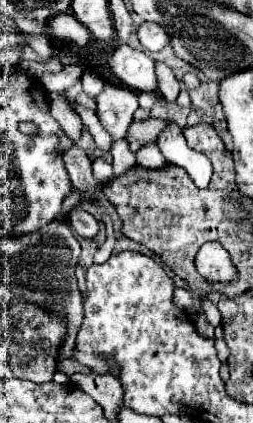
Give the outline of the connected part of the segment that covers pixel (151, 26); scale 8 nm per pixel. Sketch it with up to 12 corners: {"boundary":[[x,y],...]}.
{"boundary":[[157,22],[137,30],[145,50],[163,50],[171,40]]}

